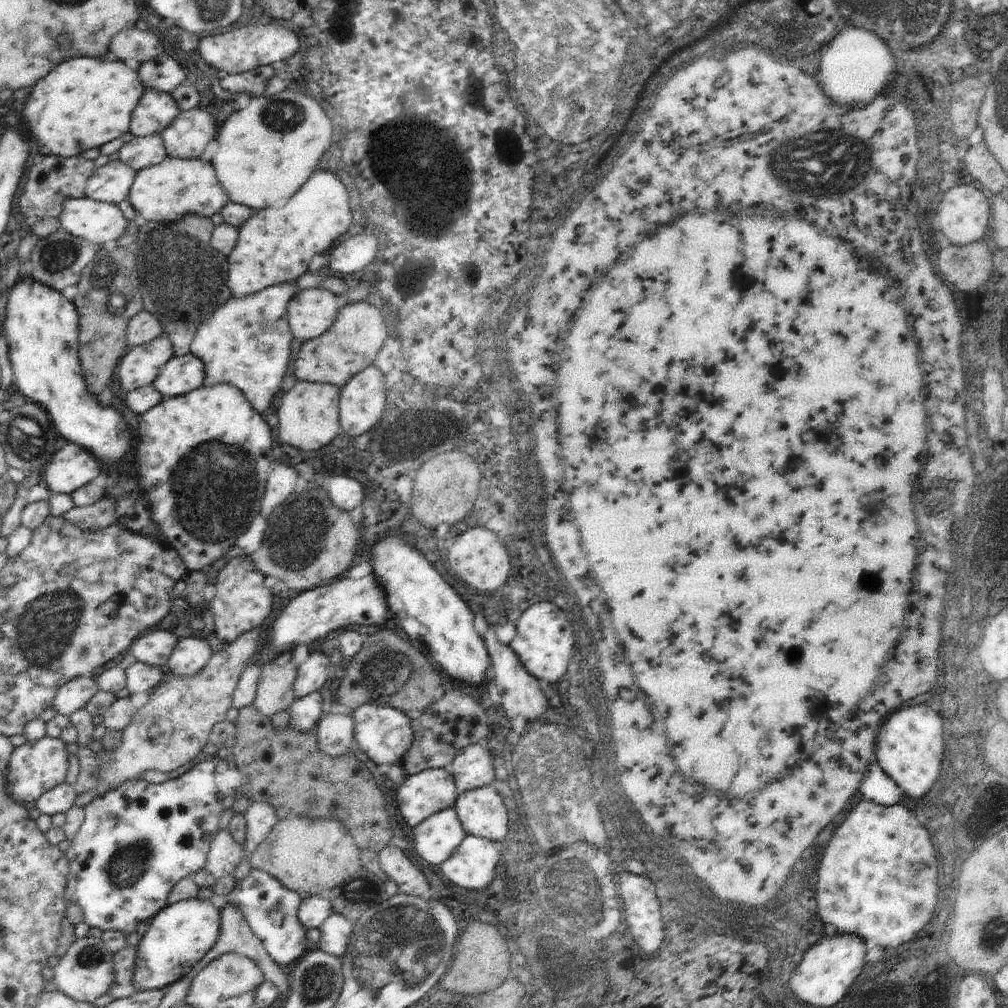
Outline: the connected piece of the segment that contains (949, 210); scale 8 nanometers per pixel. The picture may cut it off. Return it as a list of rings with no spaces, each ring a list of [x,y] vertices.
[[[959,184],[949,189],[941,200],[936,222],[940,236],[952,245],[964,246],[982,239],[991,207],[980,189]]]

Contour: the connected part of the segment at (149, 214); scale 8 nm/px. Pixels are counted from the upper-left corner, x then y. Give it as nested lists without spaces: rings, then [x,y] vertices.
[[[167,156],[157,165],[137,171],[127,199],[137,215],[161,224],[177,223],[186,215],[212,218],[228,204],[229,196],[218,180],[213,163],[203,159],[179,159]]]

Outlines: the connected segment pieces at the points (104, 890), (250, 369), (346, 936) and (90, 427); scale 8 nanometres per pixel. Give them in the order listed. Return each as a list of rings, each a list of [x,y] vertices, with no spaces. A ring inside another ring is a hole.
[[[208,757],[204,762],[195,765],[183,775],[158,784],[149,783],[141,777],[128,779],[122,784],[119,784],[116,788],[110,789],[108,792],[102,793],[100,796],[95,796],[85,806],[84,822],[78,829],[76,836],[71,840],[70,848],[65,852],[69,862],[69,873],[67,876],[67,885],[64,891],[64,896],[68,904],[76,904],[79,907],[82,907],[84,922],[86,924],[89,924],[91,927],[98,927],[101,931],[120,931],[128,936],[138,928],[140,922],[152,918],[159,910],[162,910],[166,905],[168,905],[168,893],[177,882],[180,882],[183,878],[192,877],[193,874],[196,874],[199,870],[205,868],[210,845],[212,844],[214,837],[220,832],[219,820],[223,813],[222,802],[218,801],[219,791],[216,787],[216,782],[214,782],[216,765],[217,759]],[[150,834],[168,834],[168,846],[166,846],[166,850],[164,850],[164,844],[162,844],[162,842],[160,842],[158,846],[152,844],[152,842],[156,842],[156,840],[164,840],[164,838],[152,838]]]
[[[284,283],[272,285],[253,295],[232,296],[218,312],[214,312],[206,322],[202,322],[195,332],[189,352],[197,356],[206,367],[204,387],[213,387],[220,383],[230,383],[243,392],[250,406],[263,415],[270,408],[272,400],[281,390],[282,378],[290,362],[290,344],[295,337],[288,318],[290,300],[300,292],[297,284]]]
[[[333,912],[320,928],[318,948],[335,957],[342,957],[353,938],[353,928],[349,918]]]
[[[30,272],[18,280],[7,298],[1,326],[7,340],[14,387],[50,414],[64,440],[89,450],[107,471],[134,448],[137,436],[111,405],[103,408],[96,397],[88,394],[79,359],[78,308],[61,292],[35,281]]]

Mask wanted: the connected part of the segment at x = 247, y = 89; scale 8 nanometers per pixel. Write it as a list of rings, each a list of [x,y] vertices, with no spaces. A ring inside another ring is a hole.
[[[264,65],[245,73],[228,75],[220,80],[222,88],[238,94],[248,93],[253,97],[262,97],[265,94],[268,82],[274,76],[272,65]]]

